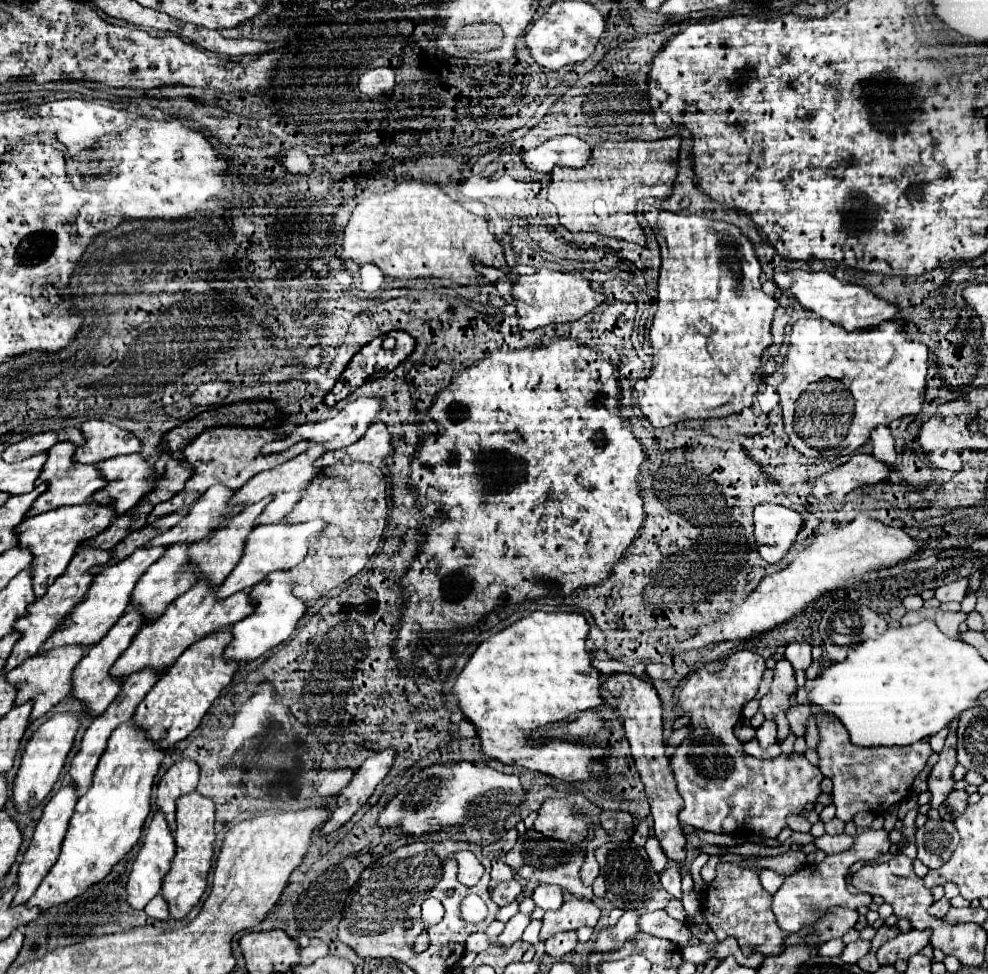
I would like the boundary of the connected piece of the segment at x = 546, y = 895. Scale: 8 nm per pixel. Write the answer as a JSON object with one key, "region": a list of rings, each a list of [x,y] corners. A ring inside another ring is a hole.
{"region":[[[538,885],[532,893],[532,899],[536,907],[548,911],[548,909],[560,909],[564,895],[566,895],[566,889],[560,889],[556,885]]]}

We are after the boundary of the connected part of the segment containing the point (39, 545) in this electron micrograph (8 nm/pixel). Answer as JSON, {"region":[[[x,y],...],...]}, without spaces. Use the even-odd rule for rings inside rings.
{"region":[[[84,503],[84,505],[46,511],[46,513],[40,513],[36,517],[22,521],[20,529],[16,531],[20,533],[18,547],[28,549],[32,553],[30,569],[32,569],[32,587],[34,587],[36,599],[40,599],[46,593],[46,589],[54,583],[54,579],[66,571],[76,547],[82,541],[92,539],[100,531],[104,531],[110,525],[110,519],[114,519],[114,511],[110,507],[96,505],[96,503]]]}

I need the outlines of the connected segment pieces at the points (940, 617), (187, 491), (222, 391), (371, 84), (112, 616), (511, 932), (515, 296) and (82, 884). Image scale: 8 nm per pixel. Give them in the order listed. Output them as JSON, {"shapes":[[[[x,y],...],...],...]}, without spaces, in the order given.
{"shapes":[[[[940,609],[936,611],[936,617],[934,617],[938,629],[948,637],[958,637],[958,625],[964,619],[966,619],[964,613],[946,613],[946,611],[940,611]]],[[[216,427],[216,429],[208,429],[204,433],[200,433],[196,439],[192,439],[186,447],[184,447],[184,461],[192,467],[192,477],[186,481],[184,489],[174,495],[170,501],[158,503],[152,513],[148,515],[148,523],[152,525],[152,521],[156,521],[162,515],[180,511],[184,507],[190,507],[200,495],[206,493],[208,487],[212,487],[214,483],[222,483],[228,489],[240,489],[240,485],[244,485],[248,479],[252,479],[256,473],[260,471],[268,471],[274,469],[276,465],[282,465],[284,461],[290,461],[292,457],[300,455],[302,451],[308,449],[308,441],[296,443],[292,445],[288,451],[284,453],[276,453],[276,455],[260,455],[260,447],[268,441],[278,439],[278,435],[270,429],[242,429],[242,427]]],[[[214,381],[214,383],[204,383],[200,385],[192,395],[190,395],[190,401],[192,405],[202,405],[202,407],[208,407],[208,405],[218,405],[222,403],[230,391],[234,387],[230,383],[224,383],[224,381]]],[[[377,67],[366,71],[359,79],[359,88],[366,95],[386,93],[396,84],[395,71],[392,67]]],[[[150,547],[150,549],[136,549],[130,557],[124,561],[106,567],[100,575],[96,575],[96,581],[92,581],[92,589],[88,589],[88,597],[72,613],[68,613],[68,623],[60,625],[52,637],[48,637],[48,643],[42,645],[40,653],[46,653],[48,649],[56,649],[60,645],[96,645],[108,631],[110,627],[124,615],[126,607],[130,605],[130,595],[138,583],[138,579],[144,575],[144,571],[160,559],[160,555],[166,551],[166,547]]],[[[516,913],[508,923],[506,923],[506,929],[504,929],[504,933],[500,935],[500,937],[496,937],[496,939],[486,939],[486,937],[476,937],[478,941],[476,941],[476,947],[482,951],[482,947],[484,947],[484,943],[500,943],[500,945],[512,945],[512,943],[516,943],[520,937],[522,937],[522,933],[524,933],[524,929],[526,929],[526,925],[532,921],[532,917],[530,915],[522,915],[522,913]]],[[[540,269],[534,275],[522,275],[518,277],[516,283],[498,283],[498,291],[512,295],[512,301],[520,317],[520,329],[526,329],[526,331],[554,325],[554,323],[576,321],[606,301],[602,293],[596,293],[590,289],[590,283],[586,277],[578,273],[558,273],[550,269]]],[[[132,721],[120,725],[106,745],[100,757],[90,789],[78,799],[62,853],[50,873],[42,879],[28,905],[48,911],[60,903],[72,901],[74,897],[88,891],[94,883],[100,883],[112,867],[124,859],[124,855],[138,843],[144,821],[150,813],[152,785],[160,769],[164,753],[150,739],[132,725]]]]}

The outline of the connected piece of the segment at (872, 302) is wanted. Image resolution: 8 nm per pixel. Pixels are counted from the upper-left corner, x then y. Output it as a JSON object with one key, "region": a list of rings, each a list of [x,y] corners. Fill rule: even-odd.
{"region":[[[802,269],[786,271],[786,273],[778,273],[774,277],[774,283],[780,289],[792,291],[794,297],[798,299],[798,303],[802,307],[806,307],[808,311],[818,313],[822,319],[826,319],[834,325],[842,325],[848,331],[872,329],[872,327],[880,325],[882,321],[896,319],[896,313],[898,313],[898,305],[876,297],[866,287],[860,287],[860,285],[848,283],[848,281],[840,281],[826,271],[816,271],[816,273],[814,271],[802,271]]]}

